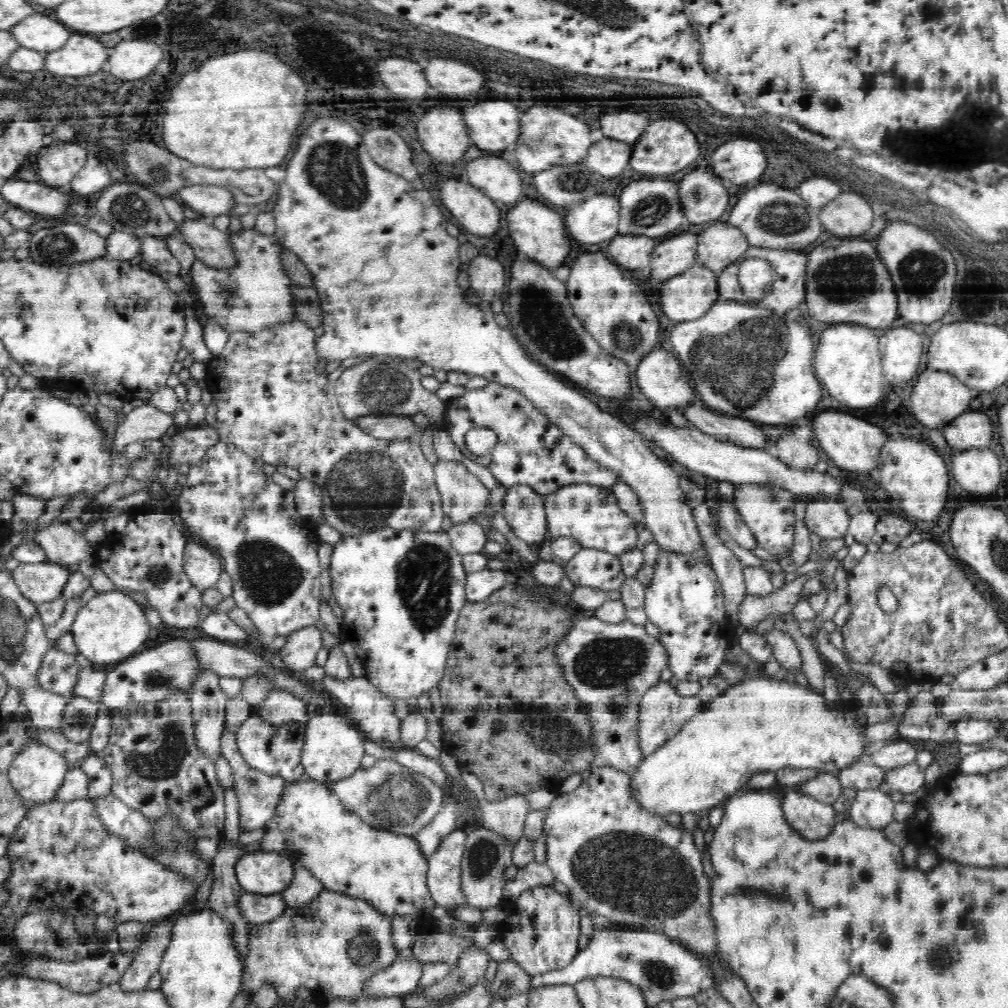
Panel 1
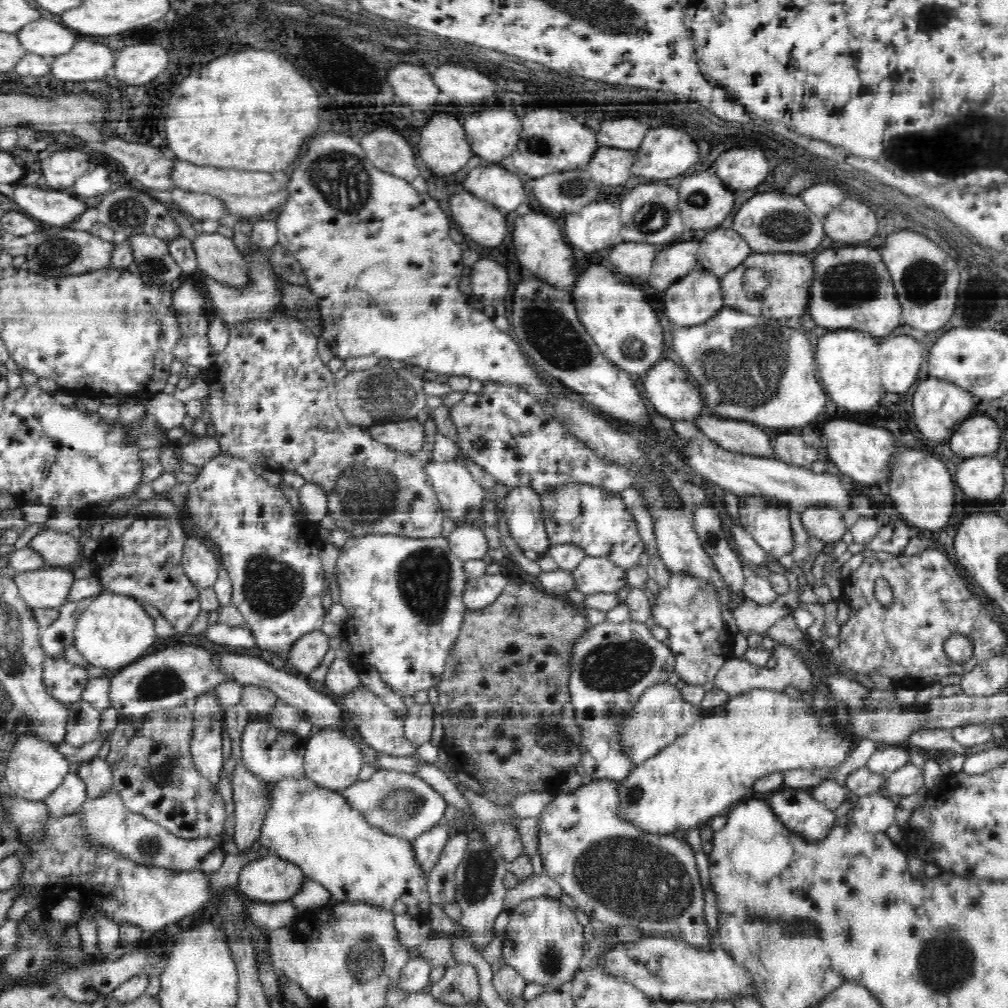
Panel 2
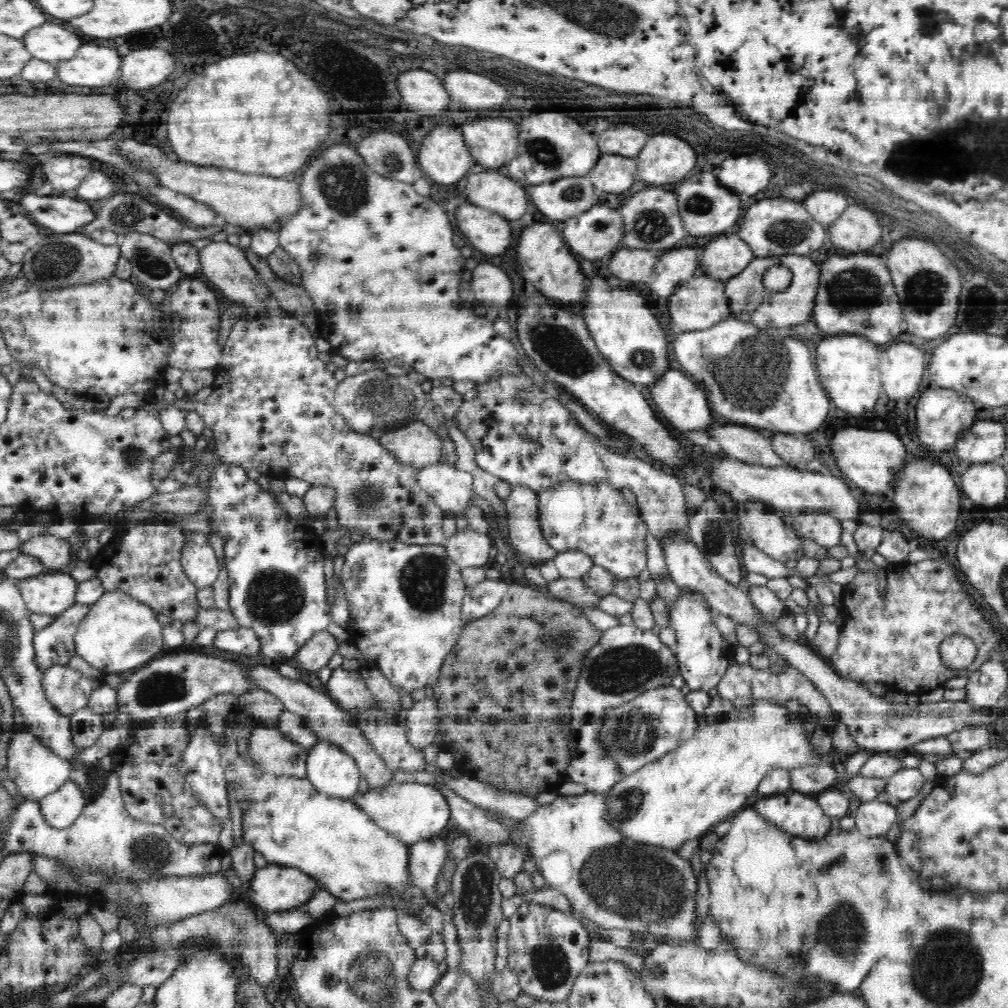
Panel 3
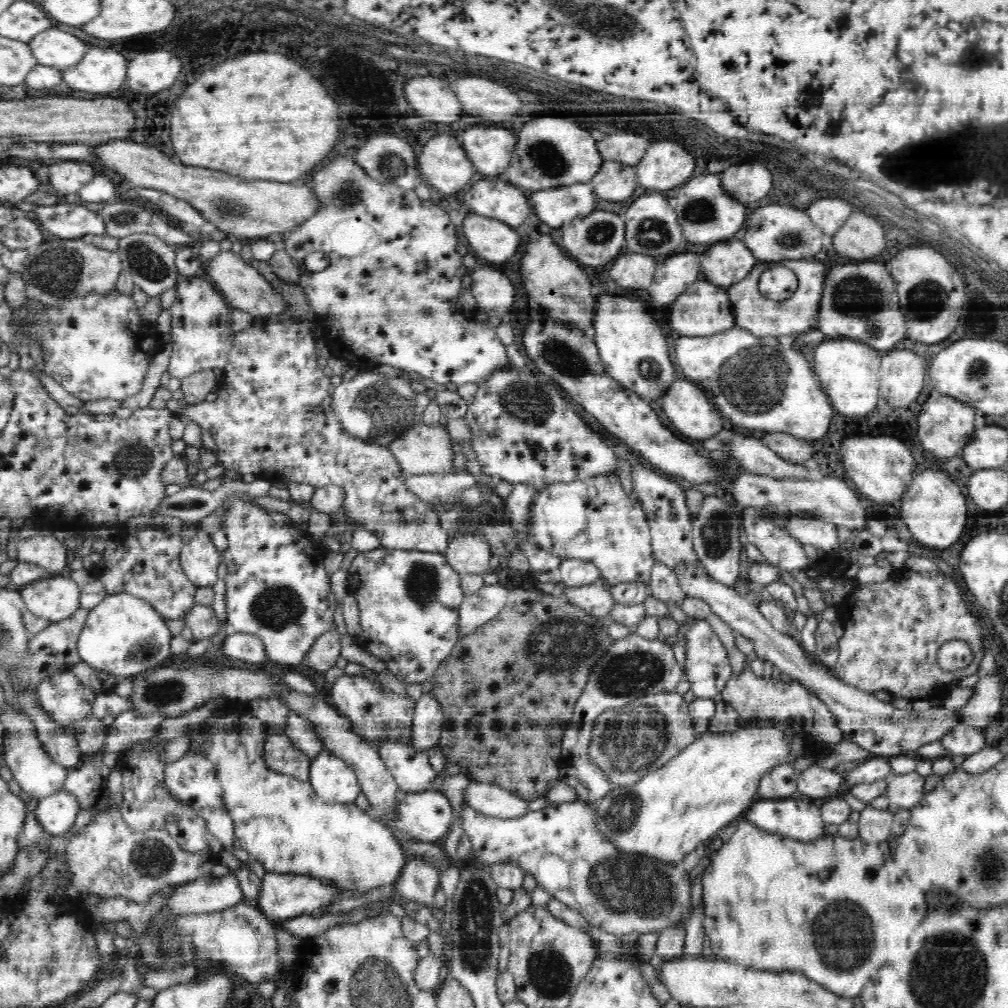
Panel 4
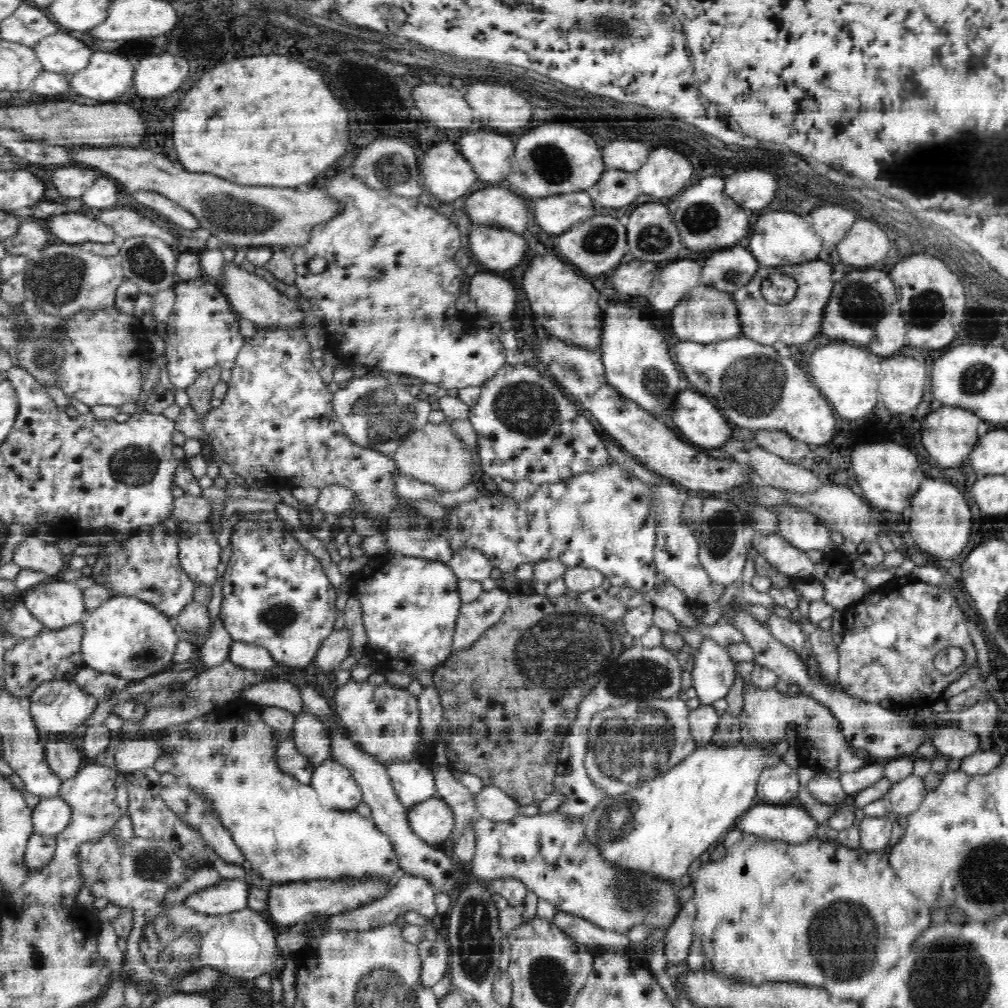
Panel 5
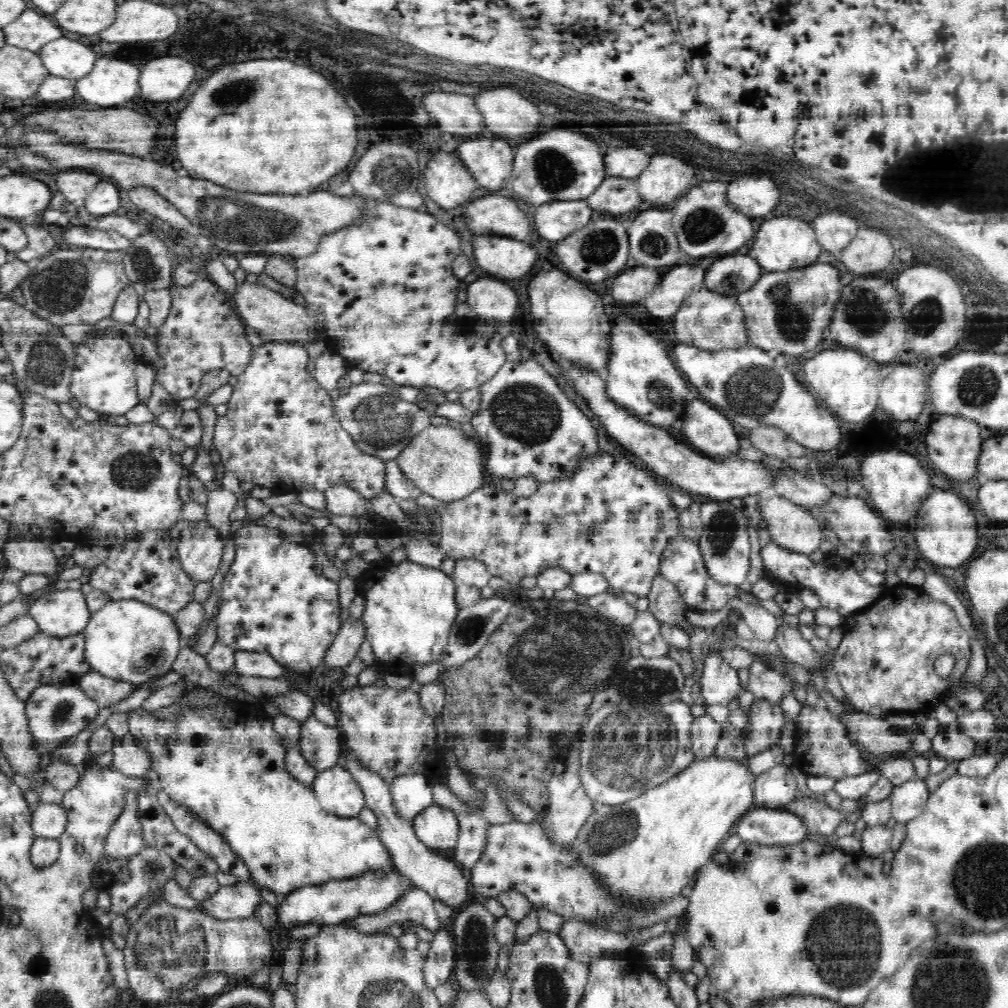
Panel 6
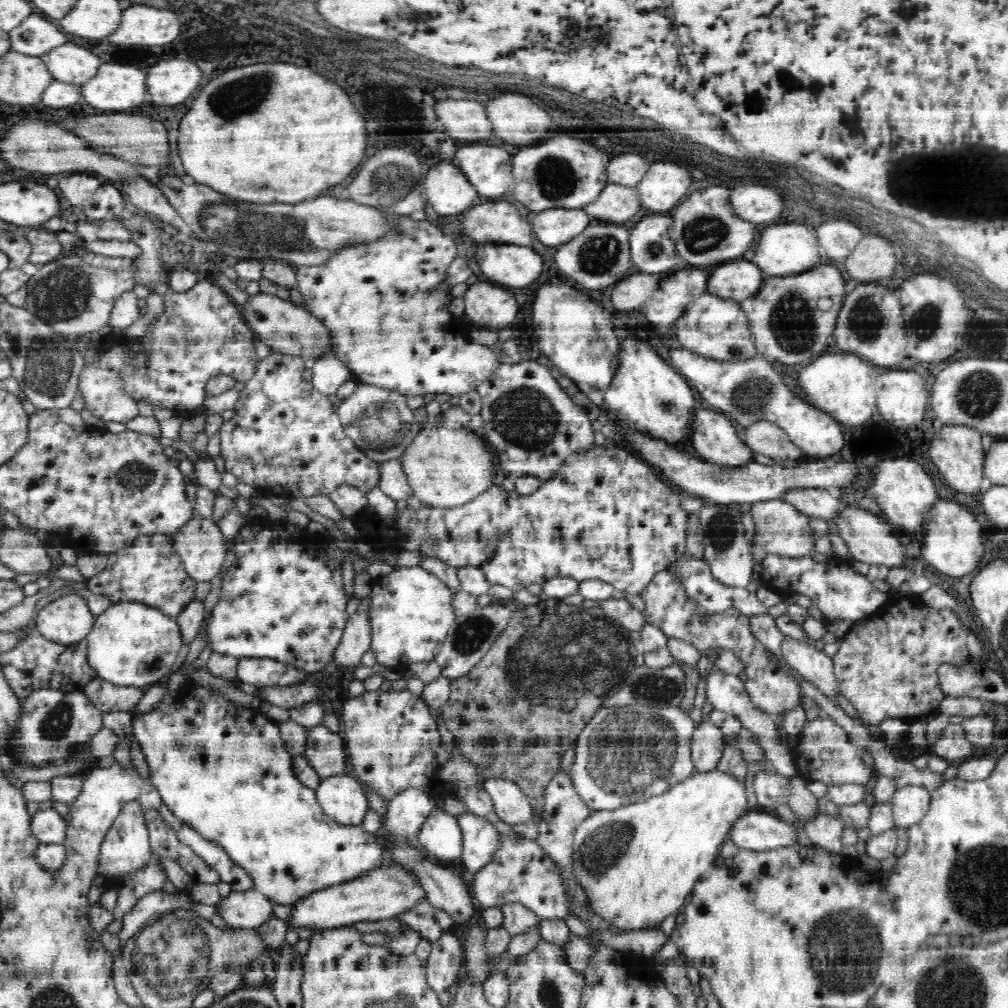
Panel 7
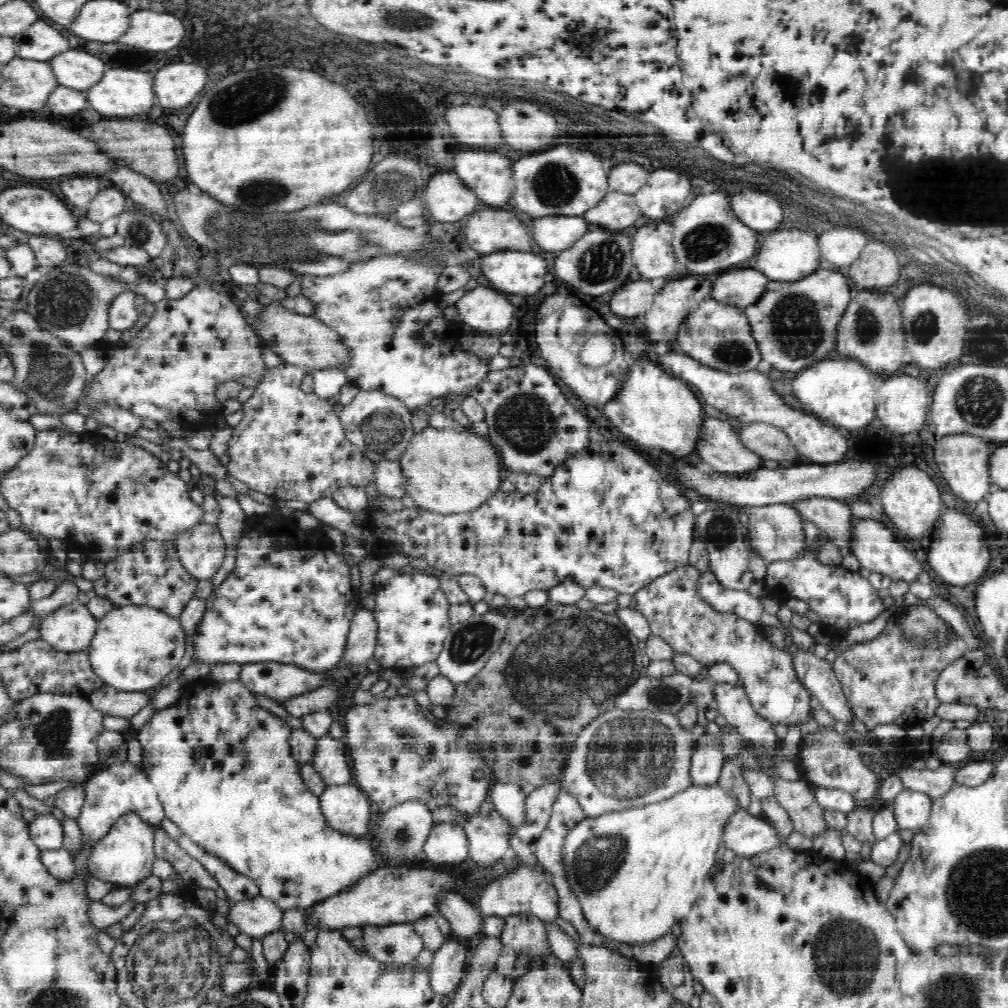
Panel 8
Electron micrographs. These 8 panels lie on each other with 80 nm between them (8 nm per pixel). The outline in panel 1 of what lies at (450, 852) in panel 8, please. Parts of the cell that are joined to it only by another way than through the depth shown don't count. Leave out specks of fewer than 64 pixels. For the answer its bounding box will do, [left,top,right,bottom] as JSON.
[325,759,444,836]

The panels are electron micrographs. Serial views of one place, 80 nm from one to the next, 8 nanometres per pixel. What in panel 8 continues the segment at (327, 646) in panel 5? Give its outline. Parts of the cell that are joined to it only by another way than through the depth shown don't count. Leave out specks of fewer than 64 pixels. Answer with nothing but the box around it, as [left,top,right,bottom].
[342,608,378,665]

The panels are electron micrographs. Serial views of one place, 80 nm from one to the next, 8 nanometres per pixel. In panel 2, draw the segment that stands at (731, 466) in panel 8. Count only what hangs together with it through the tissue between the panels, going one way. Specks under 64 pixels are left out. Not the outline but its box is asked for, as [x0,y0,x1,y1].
[641,353,702,420]

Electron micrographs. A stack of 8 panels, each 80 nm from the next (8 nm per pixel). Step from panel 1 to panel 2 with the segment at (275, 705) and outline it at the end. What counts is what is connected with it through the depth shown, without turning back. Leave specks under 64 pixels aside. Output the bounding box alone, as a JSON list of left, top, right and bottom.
[268,699,313,741]

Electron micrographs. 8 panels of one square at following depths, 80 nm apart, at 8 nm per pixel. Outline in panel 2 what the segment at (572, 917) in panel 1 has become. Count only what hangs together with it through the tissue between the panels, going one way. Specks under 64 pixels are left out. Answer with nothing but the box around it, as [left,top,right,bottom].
[503,896,584,992]

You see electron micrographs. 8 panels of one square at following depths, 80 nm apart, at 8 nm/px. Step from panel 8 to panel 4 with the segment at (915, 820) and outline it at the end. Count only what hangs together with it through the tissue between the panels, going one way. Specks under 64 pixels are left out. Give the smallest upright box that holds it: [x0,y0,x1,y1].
[885,772,925,810]

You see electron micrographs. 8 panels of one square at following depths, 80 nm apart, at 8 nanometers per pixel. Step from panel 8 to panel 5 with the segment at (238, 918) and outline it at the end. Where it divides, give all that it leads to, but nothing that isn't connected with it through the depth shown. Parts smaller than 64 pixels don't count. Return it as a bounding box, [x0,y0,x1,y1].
[183,879,250,916]

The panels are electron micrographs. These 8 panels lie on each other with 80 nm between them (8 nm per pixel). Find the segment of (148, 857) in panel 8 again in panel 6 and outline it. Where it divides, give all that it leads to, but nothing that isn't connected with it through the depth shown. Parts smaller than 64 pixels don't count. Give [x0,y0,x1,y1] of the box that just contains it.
[104,792,146,857]

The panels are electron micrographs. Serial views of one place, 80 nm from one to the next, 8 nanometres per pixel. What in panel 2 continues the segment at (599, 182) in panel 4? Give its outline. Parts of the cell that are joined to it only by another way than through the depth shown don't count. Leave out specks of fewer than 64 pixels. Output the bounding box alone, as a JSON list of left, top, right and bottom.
[586,145,636,186]

